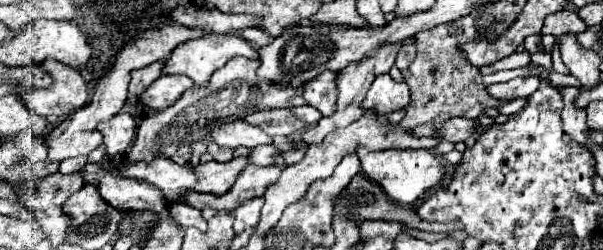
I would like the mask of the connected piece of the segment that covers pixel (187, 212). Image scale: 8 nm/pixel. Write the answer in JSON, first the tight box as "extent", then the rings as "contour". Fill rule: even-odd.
{"extent":[171,202,207,232],"contour":[[[175,202],[171,204],[171,212],[173,212],[173,218],[177,220],[177,224],[181,226],[193,226],[201,232],[207,232],[207,222],[205,218],[201,216],[201,210],[189,206],[189,204],[181,204],[181,202]]]}

